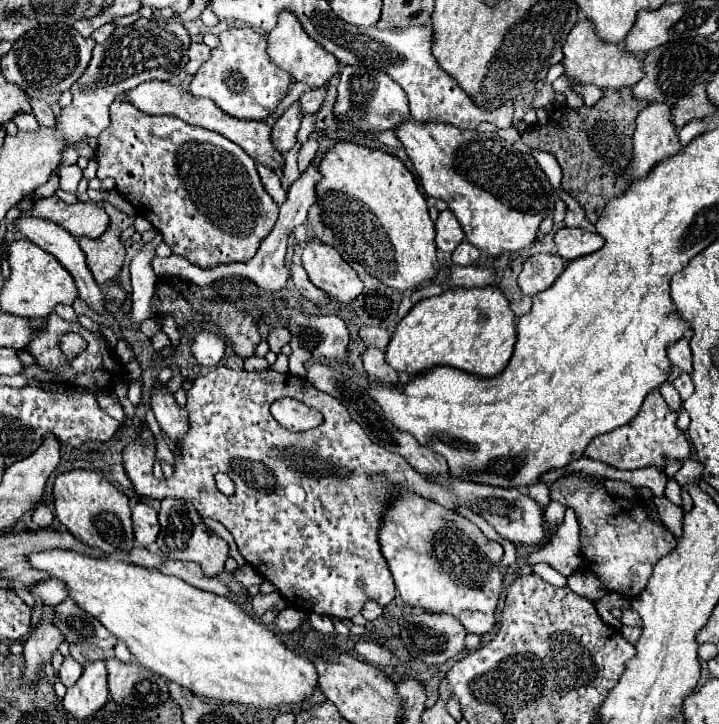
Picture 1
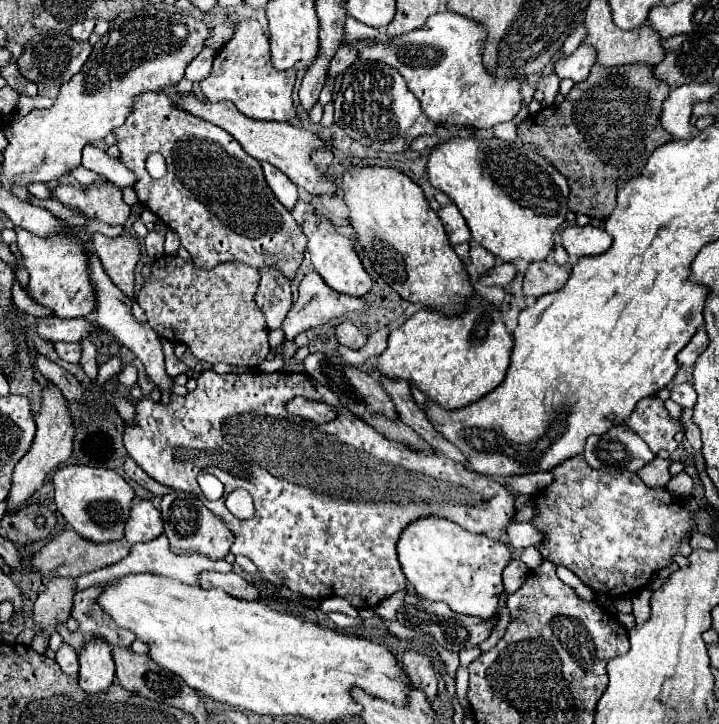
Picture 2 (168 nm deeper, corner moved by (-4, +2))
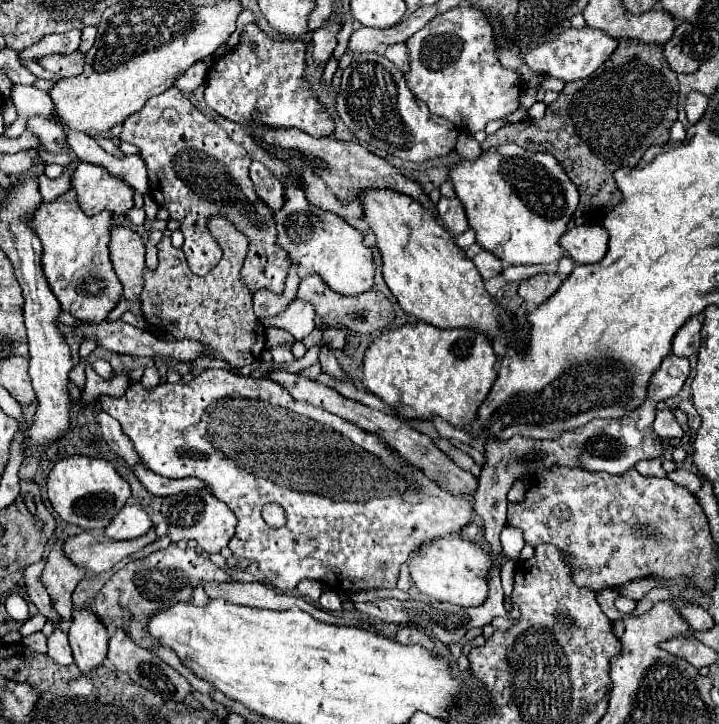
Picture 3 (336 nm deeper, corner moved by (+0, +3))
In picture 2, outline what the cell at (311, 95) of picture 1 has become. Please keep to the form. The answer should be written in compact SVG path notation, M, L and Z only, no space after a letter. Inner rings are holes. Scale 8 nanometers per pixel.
M339 47L337 49L337 53L333 55L333 59L331 59L331 63L329 63L329 71L327 71L327 79L325 79L325 83L327 81L335 81L353 61L357 59L357 55L355 55L355 51L353 49L347 49L347 47Z

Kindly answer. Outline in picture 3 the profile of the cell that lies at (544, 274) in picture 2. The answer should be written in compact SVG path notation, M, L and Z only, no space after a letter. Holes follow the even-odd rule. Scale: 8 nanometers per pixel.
M539 274L519 282L519 296L531 306L539 306L549 300L559 290L559 286L561 278L557 274Z

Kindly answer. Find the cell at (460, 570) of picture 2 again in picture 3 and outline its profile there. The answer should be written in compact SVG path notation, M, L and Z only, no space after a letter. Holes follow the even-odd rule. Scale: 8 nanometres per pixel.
M443 536L433 542L425 542L419 552L409 560L411 578L419 592L457 606L481 606L487 600L487 572L491 556L475 542L459 536Z

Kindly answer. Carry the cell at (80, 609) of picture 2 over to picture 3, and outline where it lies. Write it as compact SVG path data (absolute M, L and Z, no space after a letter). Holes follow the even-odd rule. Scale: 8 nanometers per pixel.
M171 544L169 548L149 554L147 558L131 560L117 570L103 590L89 602L89 608L101 618L101 622L105 622L109 630L123 626L135 644L155 650L159 642L149 638L149 632L145 630L145 618L149 618L149 614L157 614L157 610L165 610L165 606L173 606L173 602L191 602L193 590L211 580L229 582L231 576L223 568L215 566L207 556L197 554L193 548L181 550L179 546Z

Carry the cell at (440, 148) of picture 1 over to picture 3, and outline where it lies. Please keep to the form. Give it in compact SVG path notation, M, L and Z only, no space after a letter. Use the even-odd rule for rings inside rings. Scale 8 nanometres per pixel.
M503 144L483 152L477 160L461 160L449 174L457 198L463 202L469 226L477 234L477 242L501 258L505 264L553 264L563 258L559 238L565 234L567 224L579 204L579 192L565 174L565 168L551 154L537 154L523 150L515 144Z

